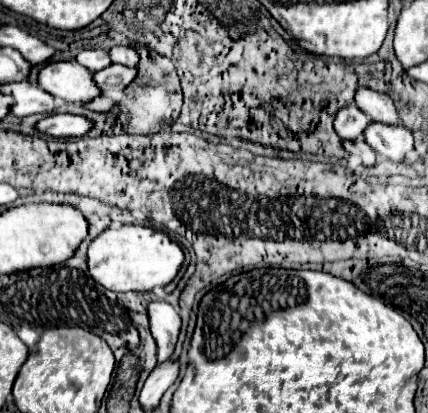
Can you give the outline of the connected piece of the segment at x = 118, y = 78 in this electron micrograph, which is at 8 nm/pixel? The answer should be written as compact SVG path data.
M112 64L96 74L96 84L104 88L104 92L122 92L134 78L138 76L138 68L128 68L124 64Z

